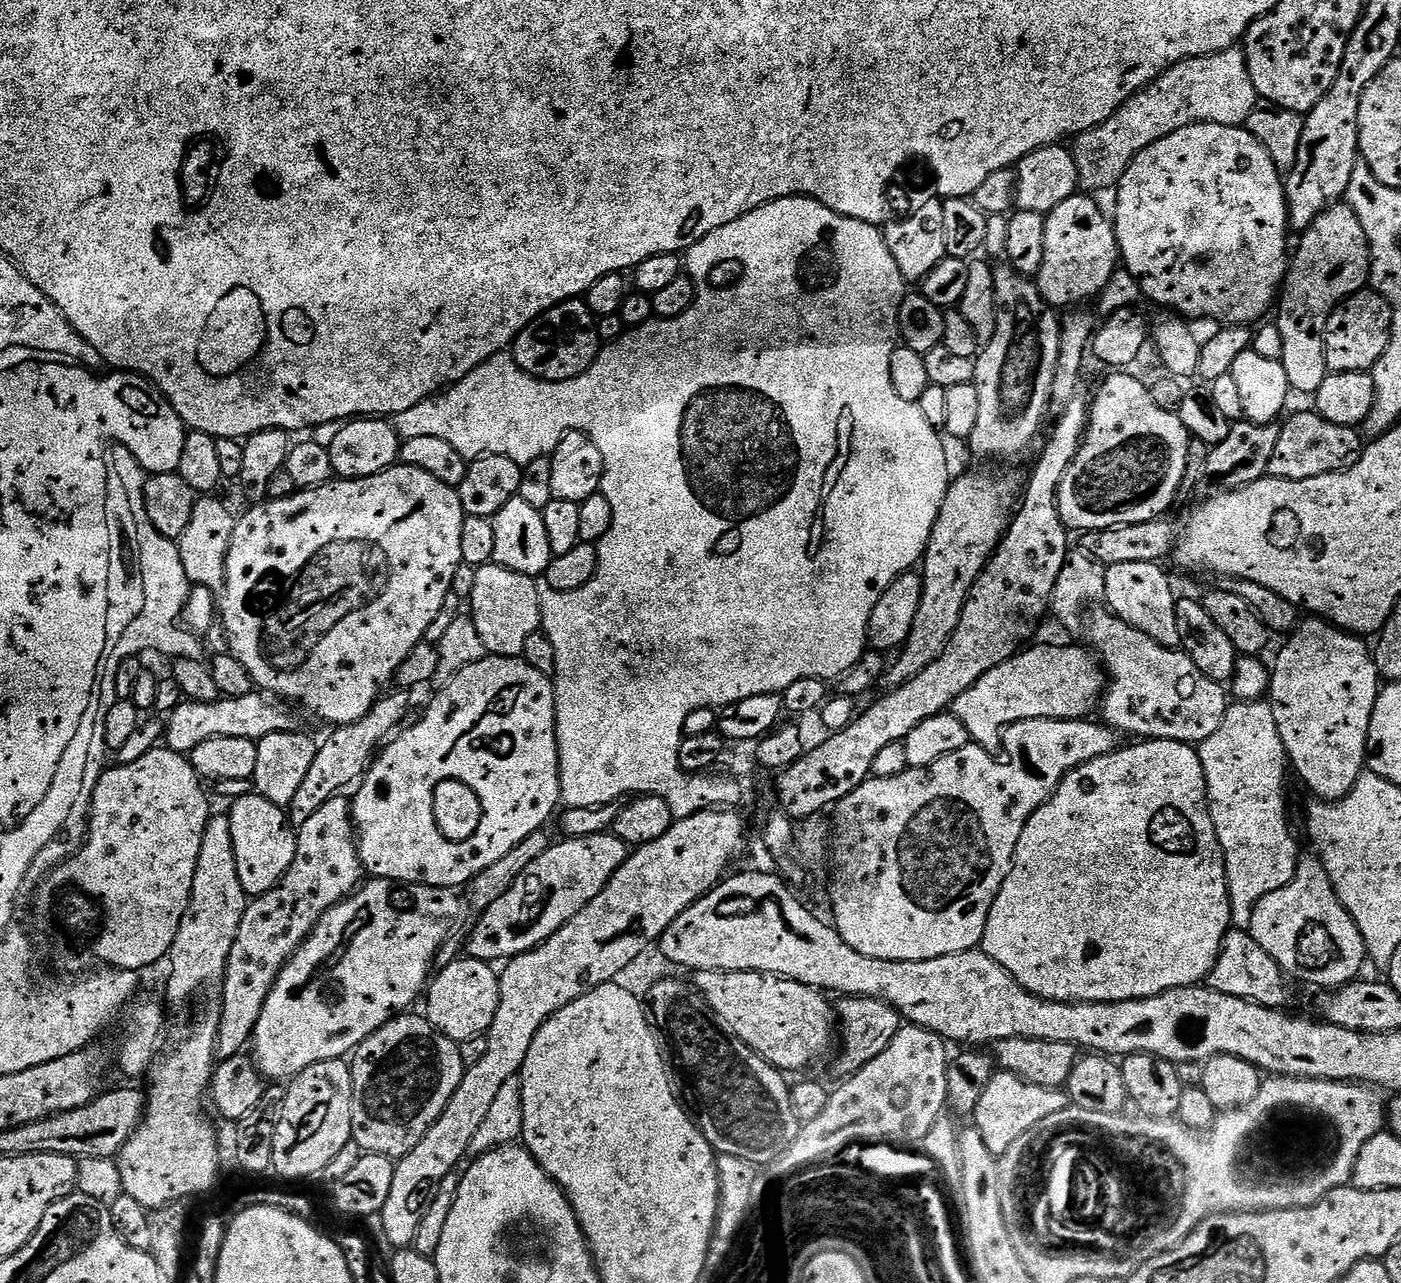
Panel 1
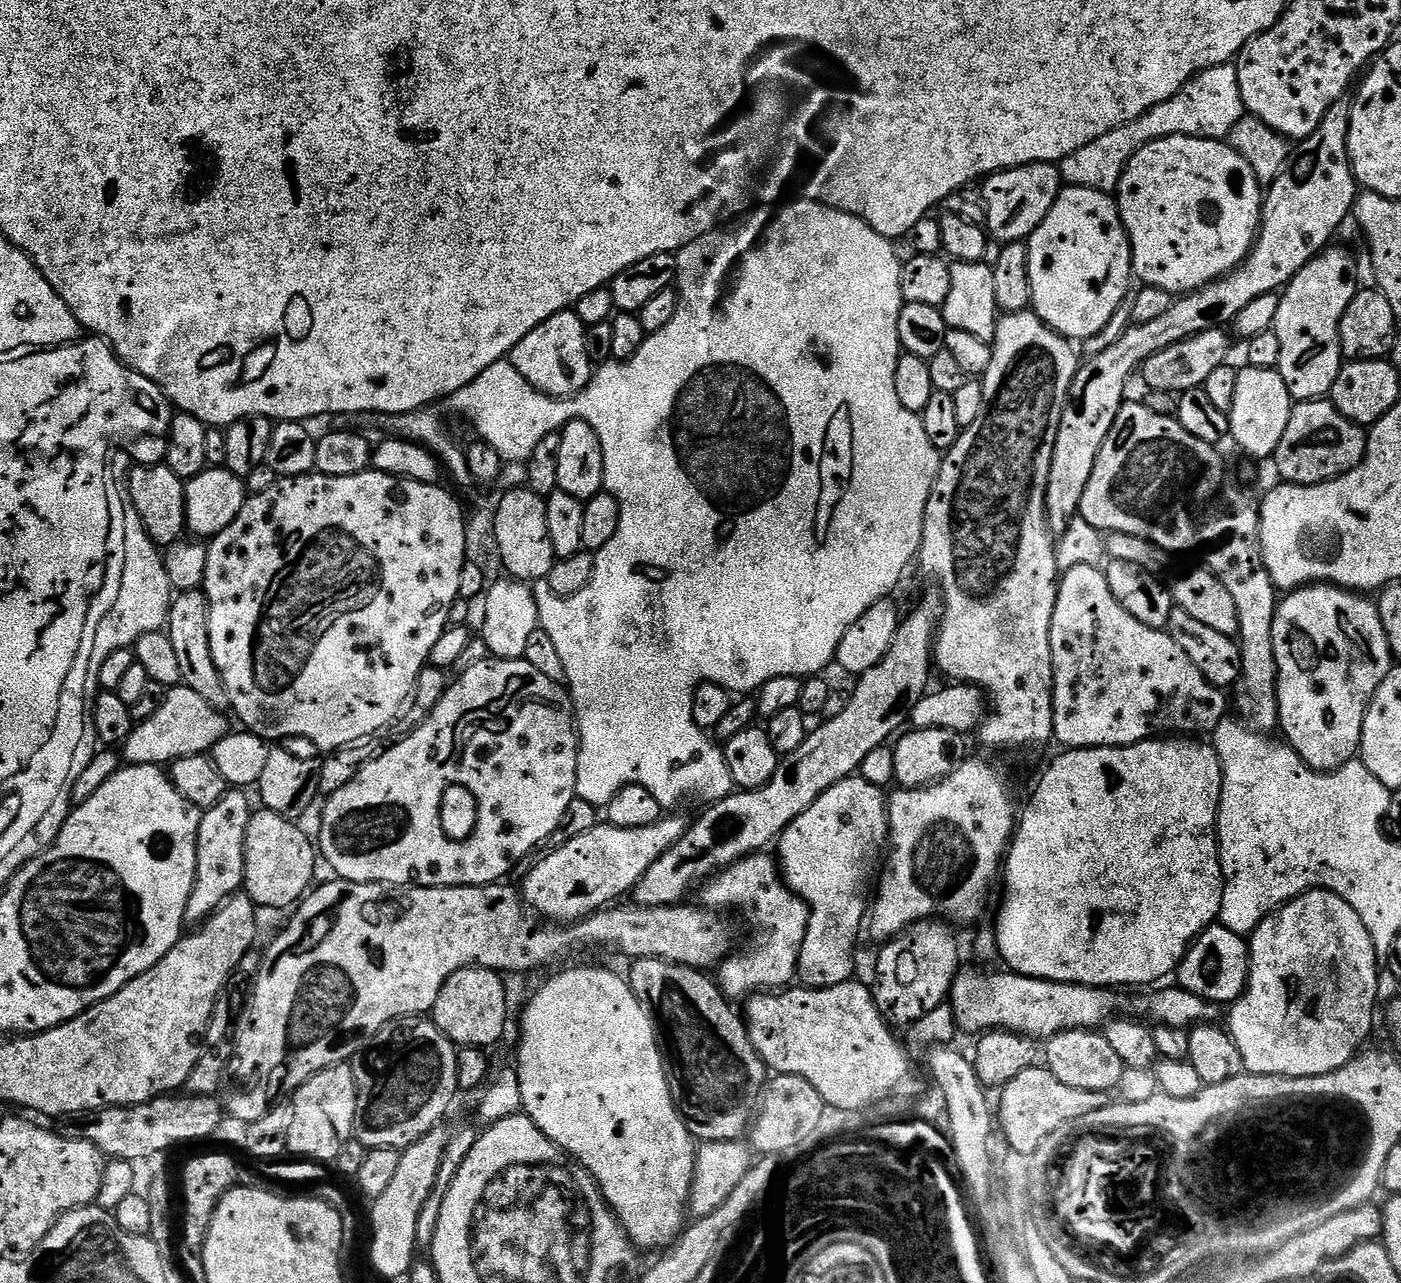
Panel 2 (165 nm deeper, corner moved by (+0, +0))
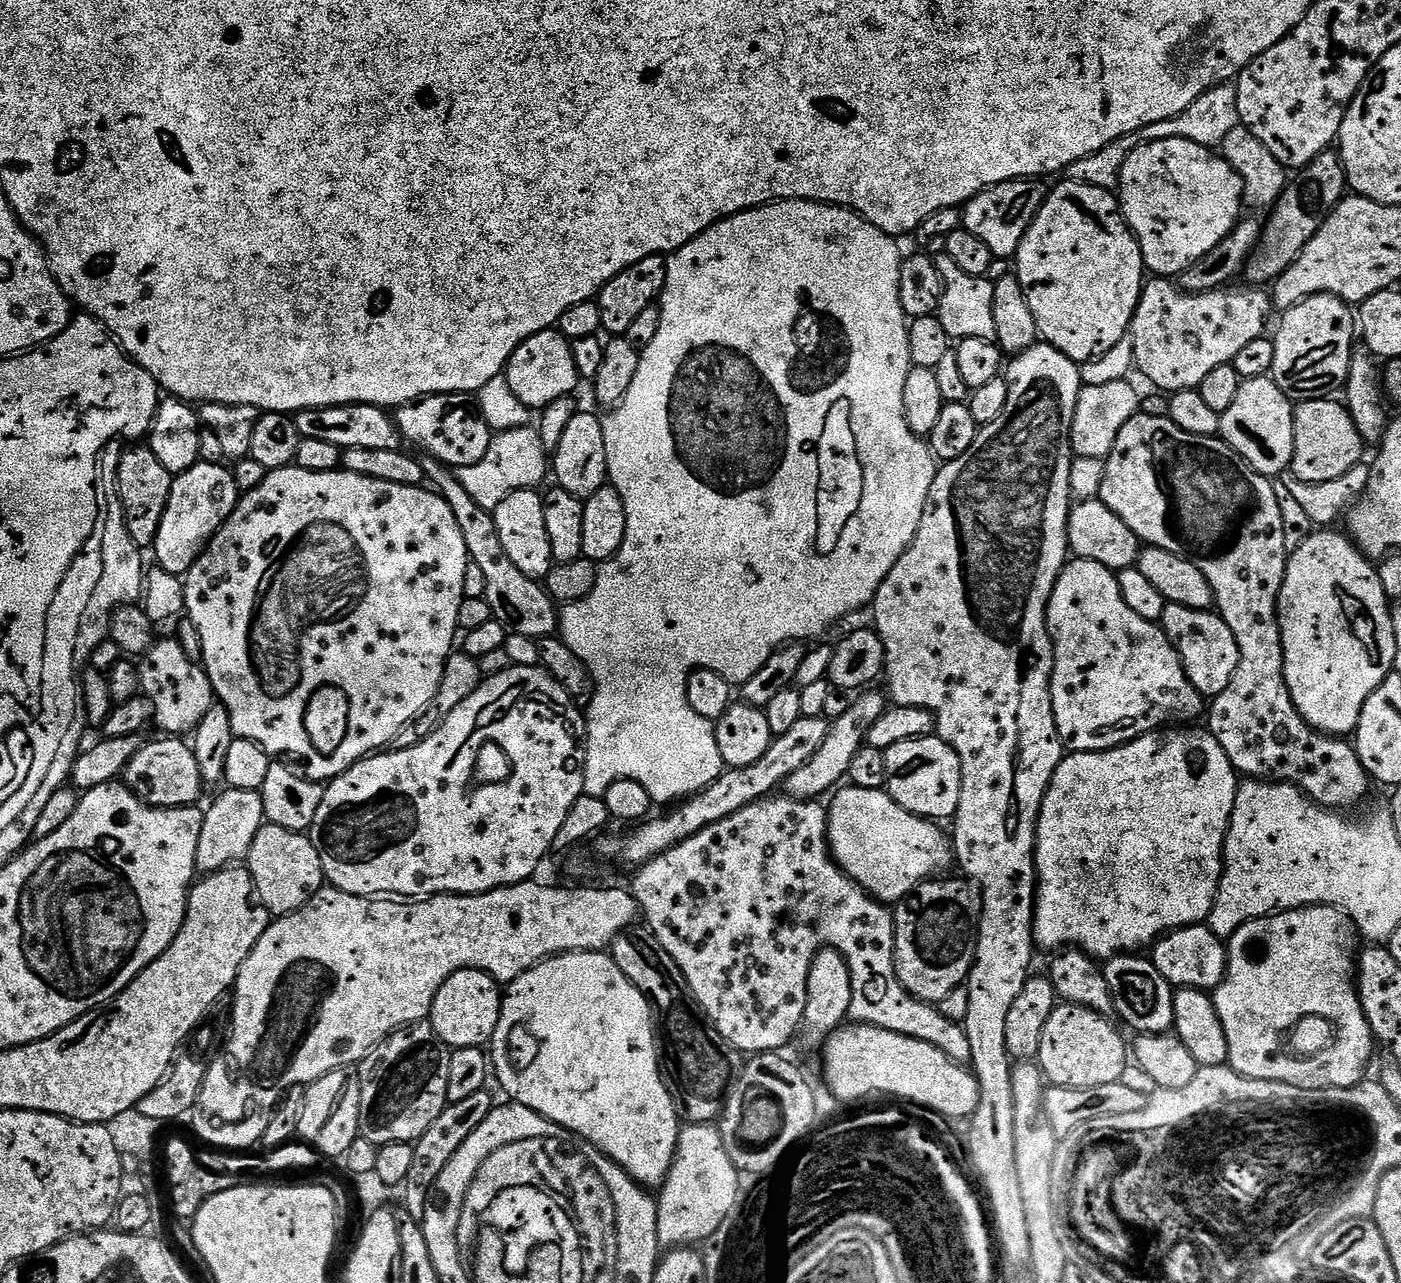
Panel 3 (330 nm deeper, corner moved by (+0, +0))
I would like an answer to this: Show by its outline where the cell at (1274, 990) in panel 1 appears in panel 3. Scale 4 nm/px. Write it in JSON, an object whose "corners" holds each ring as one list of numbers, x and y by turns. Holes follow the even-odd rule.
{"corners":[[1207,923,1191,924,1160,937,1150,948,1152,964,1170,982,1173,989,1197,988,1211,993,1224,981,1228,972,1228,950,1225,941,1212,933]]}

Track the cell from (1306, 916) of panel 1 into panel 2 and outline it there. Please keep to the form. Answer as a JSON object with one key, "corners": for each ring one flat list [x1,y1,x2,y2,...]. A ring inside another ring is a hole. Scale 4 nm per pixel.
{"corners":[[1313,888,1302,893,1298,898,1294,898,1289,904,1277,908,1250,933,1248,954,1250,956,1248,986,1244,989,1244,993,1236,999,1235,1004,1231,1005,1229,1012,1232,1013,1228,1016,1228,1024,1226,1023,1228,1035,1238,1046,1238,1054,1242,1054,1245,1073,1289,1076,1294,1079,1328,1075,1338,1071,1340,1067,1346,1066,1365,1047,1364,1039,1372,1032,1372,1011,1375,1010,1376,1004,1378,1005,1382,977,1376,973,1378,965,1374,942,1370,938,1366,926,1362,926,1362,918,1358,918,1356,911,1345,900,1338,898,1338,894,1328,892,1325,888]]}

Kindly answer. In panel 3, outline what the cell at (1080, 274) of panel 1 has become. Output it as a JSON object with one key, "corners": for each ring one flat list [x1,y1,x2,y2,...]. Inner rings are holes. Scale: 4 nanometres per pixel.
{"corners":[[1067,178,1061,180,1053,192,1051,189,1045,195,1044,205,1020,239,1020,248,1014,257,1014,274,1026,294,1040,336,1066,354,1066,358,1084,365,1105,356,1122,337,1129,335,1132,315,1146,283,1146,265,1141,241,1124,219,1117,197,1106,188,1086,186]]}

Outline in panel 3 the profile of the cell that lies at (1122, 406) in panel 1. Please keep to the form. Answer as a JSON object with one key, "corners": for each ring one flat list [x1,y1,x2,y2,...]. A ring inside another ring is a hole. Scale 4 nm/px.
{"corners":[[1143,414,1132,416,1130,422,1126,422,1126,426,1122,426,1122,430,1112,447,1112,453,1106,457,1104,464,1105,477,1102,478,1098,499,1110,510,1114,510,1114,514,1118,514,1118,518,1122,518,1122,522,1126,522,1126,526,1130,526,1130,530,1134,530,1134,534,1145,545,1161,548,1170,554,1178,554,1182,558,1194,562,1194,566,1198,566,1198,570,1202,570,1202,574,1206,574,1206,582,1210,582,1212,587,1215,611,1224,619,1226,626,1230,626,1230,630,1238,642,1238,650,1240,651,1238,670,1234,670,1234,678,1230,682,1230,686,1226,686,1226,690,1222,690,1222,694,1211,697,1206,708,1207,731,1211,732,1212,737,1218,742,1218,746,1222,746,1226,758,1230,758,1232,767,1244,778,1271,780,1278,784,1293,784,1305,796,1311,798,1313,804,1319,804,1321,808,1329,810,1344,810,1347,804,1352,804,1355,800,1362,799,1368,792,1370,777,1368,771,1362,766,1355,747,1347,739,1339,736,1328,736,1325,732,1320,732,1317,728,1310,727,1302,718,1302,714,1298,714,1298,710,1290,698,1290,690,1286,686,1284,647,1280,637,1278,605,1280,603,1282,582,1284,581,1284,571,1288,565,1290,555,1290,543,1288,544,1288,532,1284,529,1284,508,1280,505,1282,496,1277,485,1269,477,1255,472,1222,438,1190,434,1186,430,1179,428,1168,416,1163,416,1162,418,1154,418]]}

